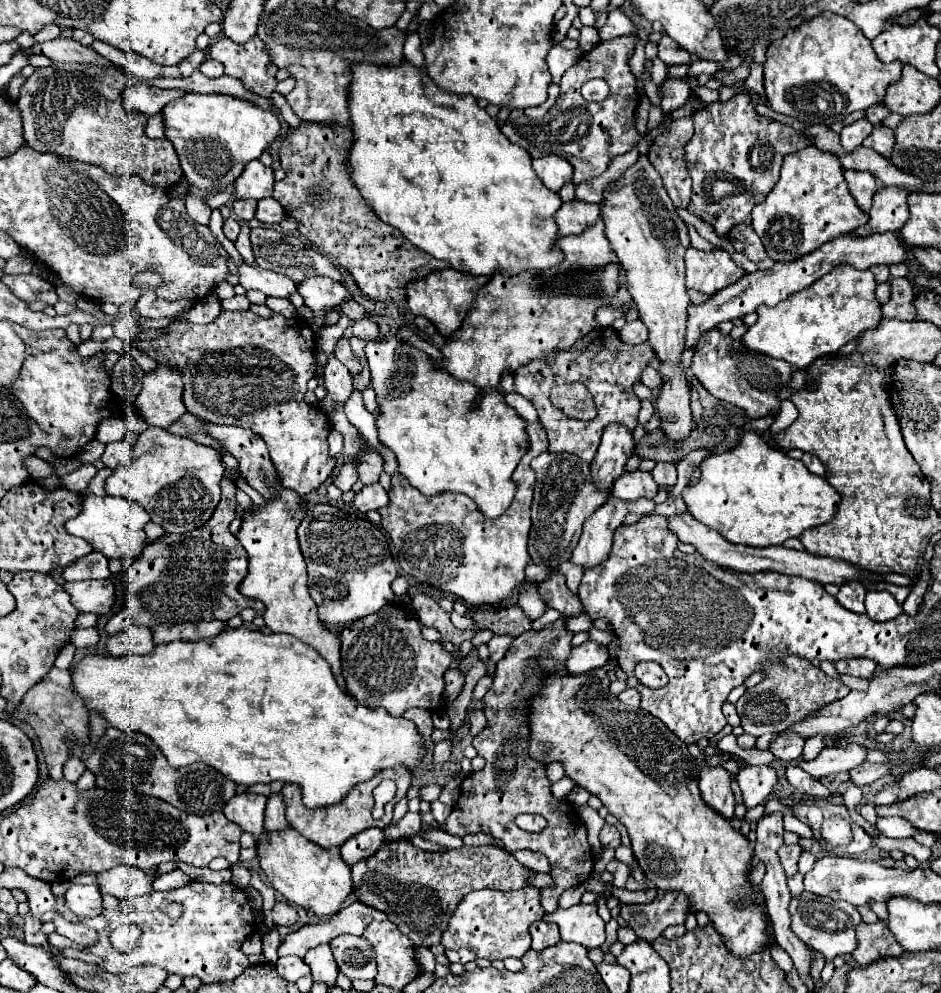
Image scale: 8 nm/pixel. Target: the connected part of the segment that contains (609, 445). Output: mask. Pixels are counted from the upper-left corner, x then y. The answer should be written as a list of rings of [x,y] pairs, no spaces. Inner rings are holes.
[[[622,424],[606,426],[602,434],[600,448],[592,460],[592,478],[600,488],[610,488],[610,484],[622,476],[626,470],[626,460],[632,456],[634,438],[632,432]]]

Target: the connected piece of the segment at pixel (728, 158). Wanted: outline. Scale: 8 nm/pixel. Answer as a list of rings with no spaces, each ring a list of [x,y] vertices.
[[[736,94],[726,104],[706,104],[692,120],[696,132],[684,148],[686,170],[692,178],[688,212],[710,224],[718,236],[726,236],[736,224],[750,224],[752,208],[778,182],[784,156],[812,144],[806,132],[796,132],[768,116],[760,116],[746,94]]]

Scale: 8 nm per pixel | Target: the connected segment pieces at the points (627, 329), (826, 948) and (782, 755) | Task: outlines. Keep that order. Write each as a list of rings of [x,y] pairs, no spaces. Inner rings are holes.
[[[634,320],[634,322],[626,322],[626,326],[618,332],[620,340],[624,344],[630,344],[630,346],[636,346],[636,344],[642,344],[648,340],[648,328],[642,324],[642,320]]]
[[[802,892],[800,896],[790,900],[788,912],[792,916],[790,930],[812,950],[820,952],[824,958],[832,960],[836,956],[852,954],[856,948],[856,926],[862,922],[858,910],[848,902],[836,902],[836,900],[824,900],[822,896],[814,896],[812,892]]]
[[[780,732],[772,742],[770,742],[770,752],[774,754],[774,758],[782,760],[782,762],[792,762],[798,760],[802,756],[802,748],[804,748],[804,740],[798,732]]]

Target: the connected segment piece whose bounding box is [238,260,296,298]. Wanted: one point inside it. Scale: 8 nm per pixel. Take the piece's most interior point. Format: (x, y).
(252, 278)

